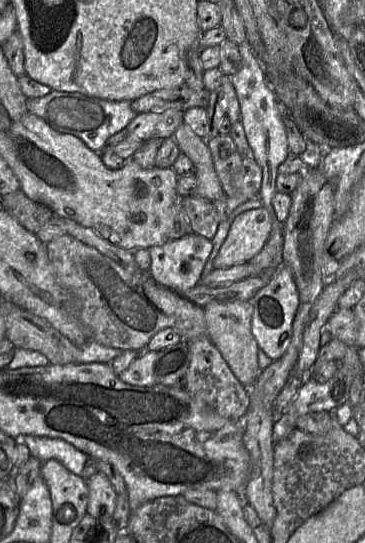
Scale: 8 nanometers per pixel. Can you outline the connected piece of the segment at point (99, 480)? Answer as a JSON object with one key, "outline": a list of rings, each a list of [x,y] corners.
{"outline":[[[97,471],[87,480],[87,483],[89,498],[86,513],[97,520],[103,517],[113,516],[118,494],[109,479]]]}

